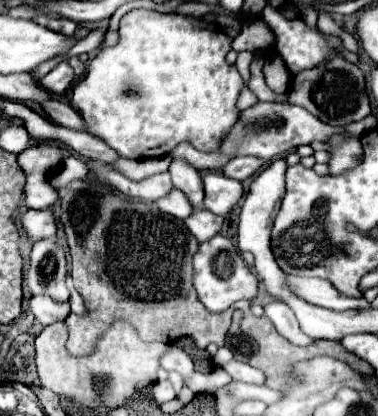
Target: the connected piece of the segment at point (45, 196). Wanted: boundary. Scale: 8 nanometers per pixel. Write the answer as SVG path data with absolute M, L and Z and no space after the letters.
M32 144L18 154L18 164L26 176L24 202L28 208L44 210L58 200L58 192L48 186L48 170L54 170L64 160L62 150L52 144Z

